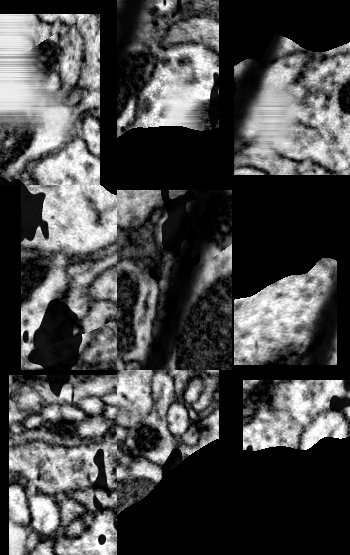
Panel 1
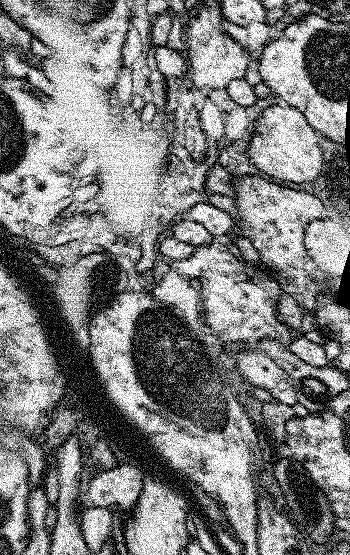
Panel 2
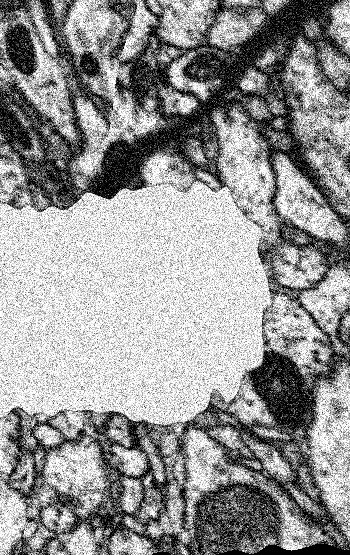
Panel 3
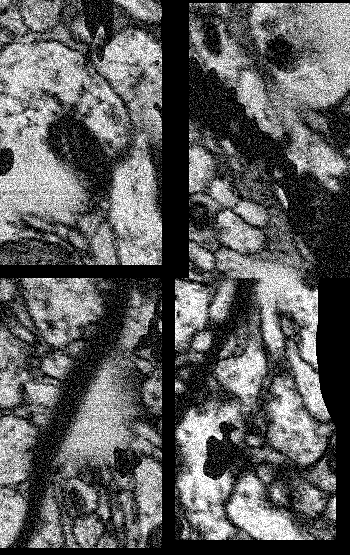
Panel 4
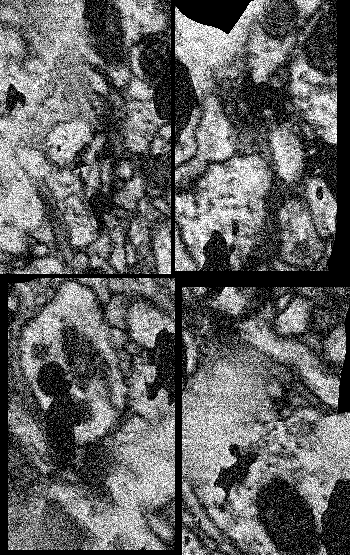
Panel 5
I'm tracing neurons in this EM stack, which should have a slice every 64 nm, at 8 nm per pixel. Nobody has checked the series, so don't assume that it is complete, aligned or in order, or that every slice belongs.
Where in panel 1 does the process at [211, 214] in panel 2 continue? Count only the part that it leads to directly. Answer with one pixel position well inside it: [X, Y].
[46, 521]

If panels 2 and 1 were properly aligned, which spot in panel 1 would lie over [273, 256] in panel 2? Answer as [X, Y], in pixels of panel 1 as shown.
[284, 404]

